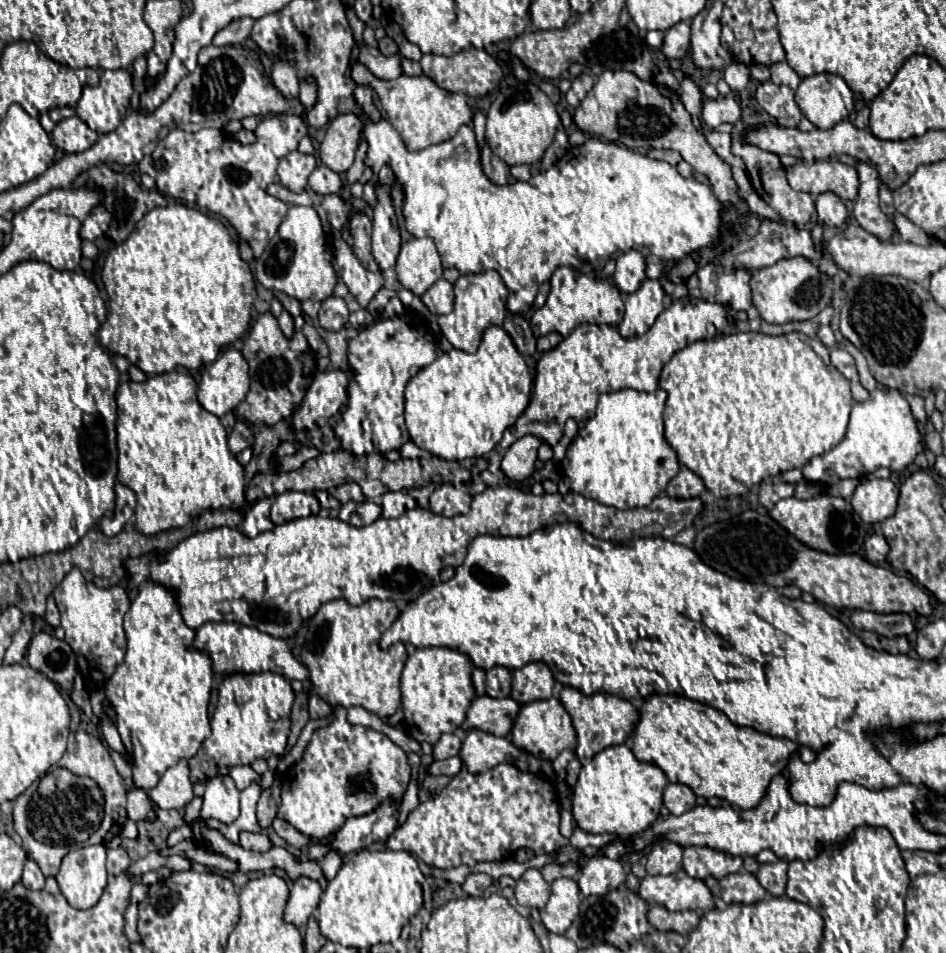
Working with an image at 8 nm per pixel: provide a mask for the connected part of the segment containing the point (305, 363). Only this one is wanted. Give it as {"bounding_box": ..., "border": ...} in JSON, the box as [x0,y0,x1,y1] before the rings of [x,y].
{"bounding_box":[235,312,315,426],"border":[[[271,312],[257,318],[257,322],[251,328],[249,338],[243,344],[243,358],[249,364],[251,374],[251,390],[247,398],[235,408],[235,412],[253,426],[273,426],[279,420],[287,420],[297,406],[301,406],[305,392],[313,380],[315,374],[315,354],[309,348],[305,336],[301,334],[301,322],[297,320],[295,336],[287,340],[277,320],[271,316]]]}

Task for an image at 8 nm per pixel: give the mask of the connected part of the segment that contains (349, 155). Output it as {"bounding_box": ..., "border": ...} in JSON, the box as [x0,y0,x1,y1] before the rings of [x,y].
{"bounding_box":[319,114,363,174],"border":[[[343,114],[331,120],[331,124],[327,126],[325,140],[321,142],[321,148],[319,148],[321,162],[327,168],[331,168],[337,174],[343,174],[349,170],[359,146],[361,126],[363,124],[355,114]]]}

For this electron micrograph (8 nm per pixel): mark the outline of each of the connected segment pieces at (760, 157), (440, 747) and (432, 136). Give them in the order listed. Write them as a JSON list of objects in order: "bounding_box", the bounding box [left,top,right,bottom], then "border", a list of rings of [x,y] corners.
[{"bounding_box":[731,136,815,226],"border":[[[743,136],[739,138],[733,138],[731,142],[731,154],[735,154],[737,158],[741,158],[747,166],[747,174],[749,174],[749,180],[751,180],[751,186],[753,190],[771,206],[779,212],[781,220],[783,222],[793,222],[795,226],[805,226],[811,218],[811,214],[815,212],[815,202],[811,198],[811,194],[805,194],[805,192],[795,192],[789,182],[787,182],[787,176],[785,176],[785,168],[779,160],[777,154],[771,154],[771,152],[765,152],[761,150],[759,146],[755,144],[749,144]]]},{"bounding_box":[433,734,461,760],"border":[[[443,734],[439,738],[439,744],[433,746],[433,758],[435,760],[445,760],[451,756],[457,756],[461,750],[461,740],[455,734]]]},{"bounding_box":[351,64,473,152],"border":[[[355,64],[351,70],[351,76],[357,84],[369,84],[379,94],[381,106],[387,112],[387,120],[399,132],[401,140],[411,152],[449,140],[459,130],[459,126],[470,124],[473,120],[473,112],[467,106],[467,96],[453,94],[453,92],[439,88],[429,76],[401,74],[395,80],[379,80],[363,64]]]}]

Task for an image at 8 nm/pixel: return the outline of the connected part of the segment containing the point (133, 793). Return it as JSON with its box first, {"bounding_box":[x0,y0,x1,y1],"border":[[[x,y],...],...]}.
{"bounding_box":[127,790,155,820],"border":[[[129,790],[127,792],[127,814],[131,820],[155,820],[155,808],[145,790]]]}

